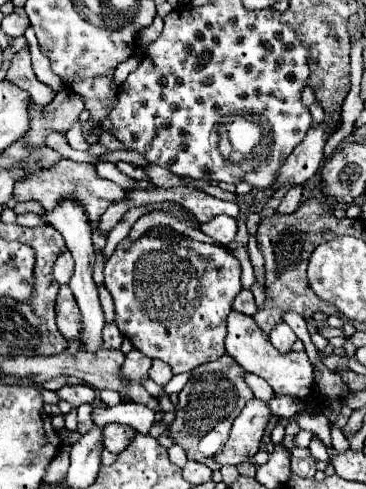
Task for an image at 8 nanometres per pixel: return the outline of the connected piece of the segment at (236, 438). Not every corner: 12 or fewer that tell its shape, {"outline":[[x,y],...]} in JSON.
{"outline":[[252,398],[234,420],[214,460],[248,462],[260,448],[270,418],[266,402]]}

